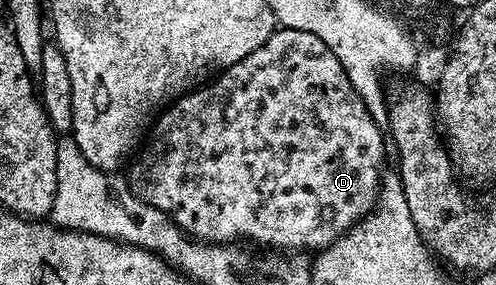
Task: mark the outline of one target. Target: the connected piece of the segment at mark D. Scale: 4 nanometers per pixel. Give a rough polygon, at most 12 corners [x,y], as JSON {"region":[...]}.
{"region":[[278,28],[127,170],[206,244],[320,252],[376,206],[382,127]]}

